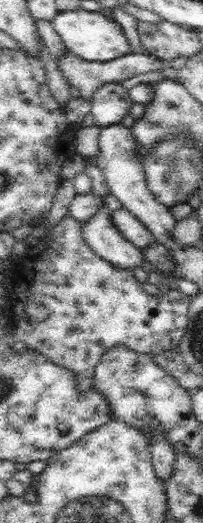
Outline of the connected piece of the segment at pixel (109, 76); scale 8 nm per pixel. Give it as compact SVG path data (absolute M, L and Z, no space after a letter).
M70 51L62 56L59 67L72 86L78 88L84 100L92 101L95 94L106 83L130 80L138 74L161 71L166 61L145 52L131 53L122 59L112 61L88 61Z

